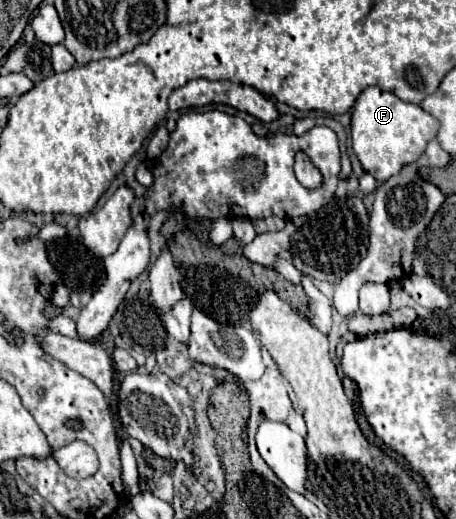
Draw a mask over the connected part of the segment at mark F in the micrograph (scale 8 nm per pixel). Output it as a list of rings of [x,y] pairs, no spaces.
[[[368,87],[360,93],[352,109],[352,149],[364,171],[384,183],[392,175],[400,173],[404,165],[418,161],[418,157],[426,151],[428,141],[436,137],[438,127],[438,119],[426,113],[420,105],[406,103],[394,93],[386,93],[378,87]]]

